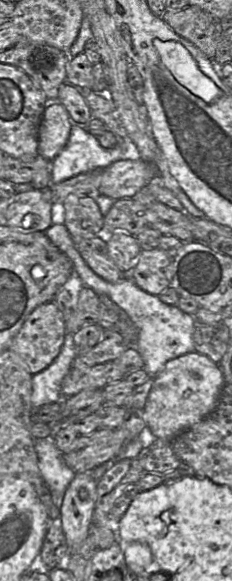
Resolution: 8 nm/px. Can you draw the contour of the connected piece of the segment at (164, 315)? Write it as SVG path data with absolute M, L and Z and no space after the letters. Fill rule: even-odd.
M52 224L46 231L50 241L72 262L73 273L78 275L85 287L97 295L106 295L123 309L138 330L136 349L143 358L143 370L154 378L165 364L176 357L195 351L193 332L197 325L194 316L180 310L177 306L163 303L157 295L142 290L134 281L125 276L118 282L111 283L99 277L83 260L77 251L71 235L64 224Z

